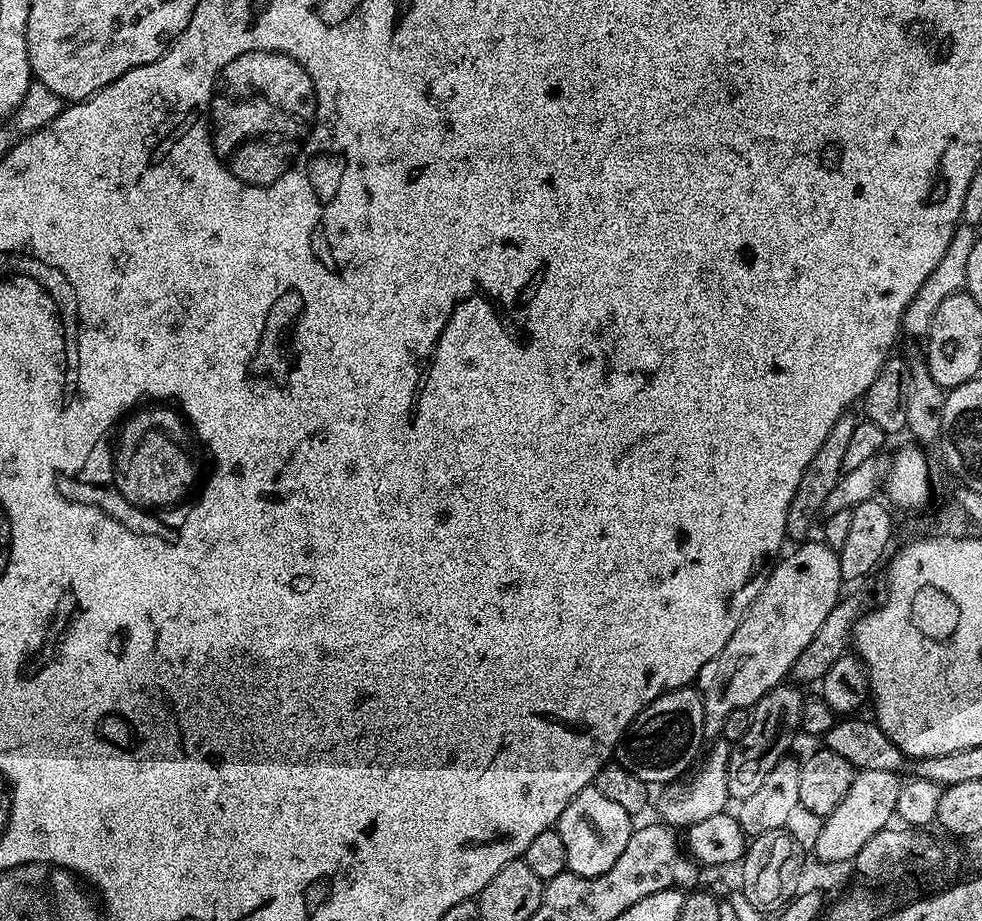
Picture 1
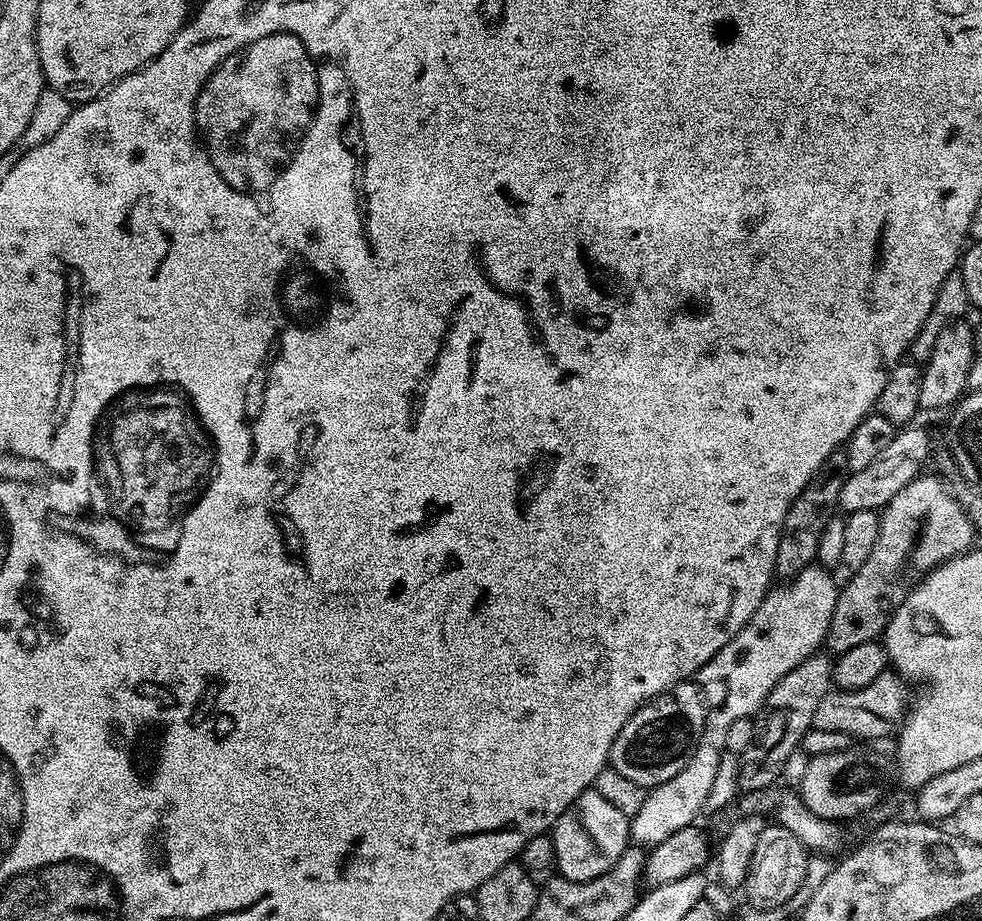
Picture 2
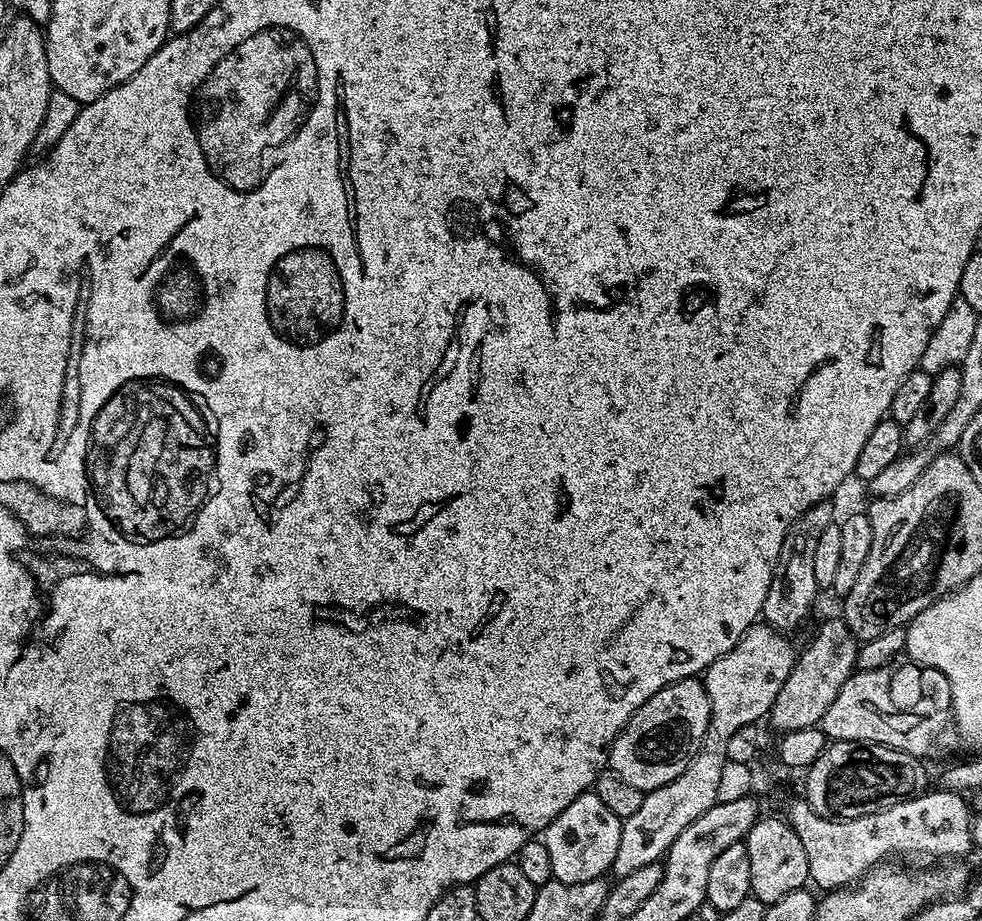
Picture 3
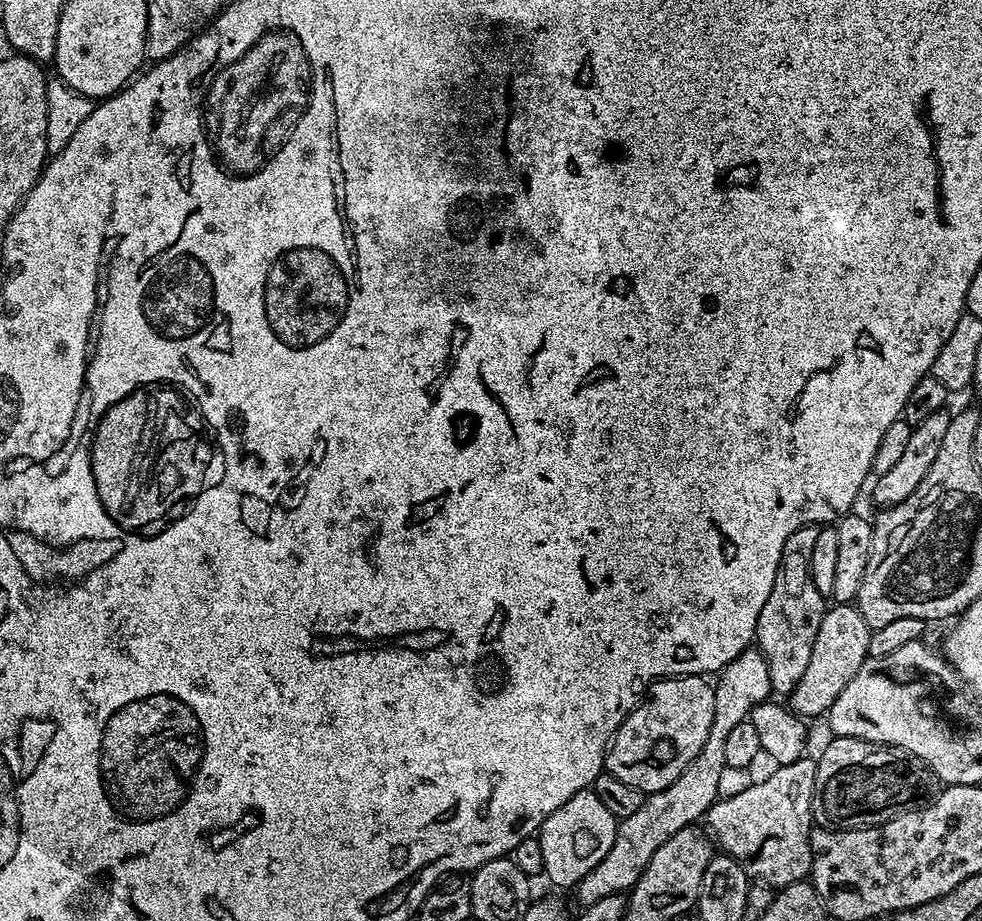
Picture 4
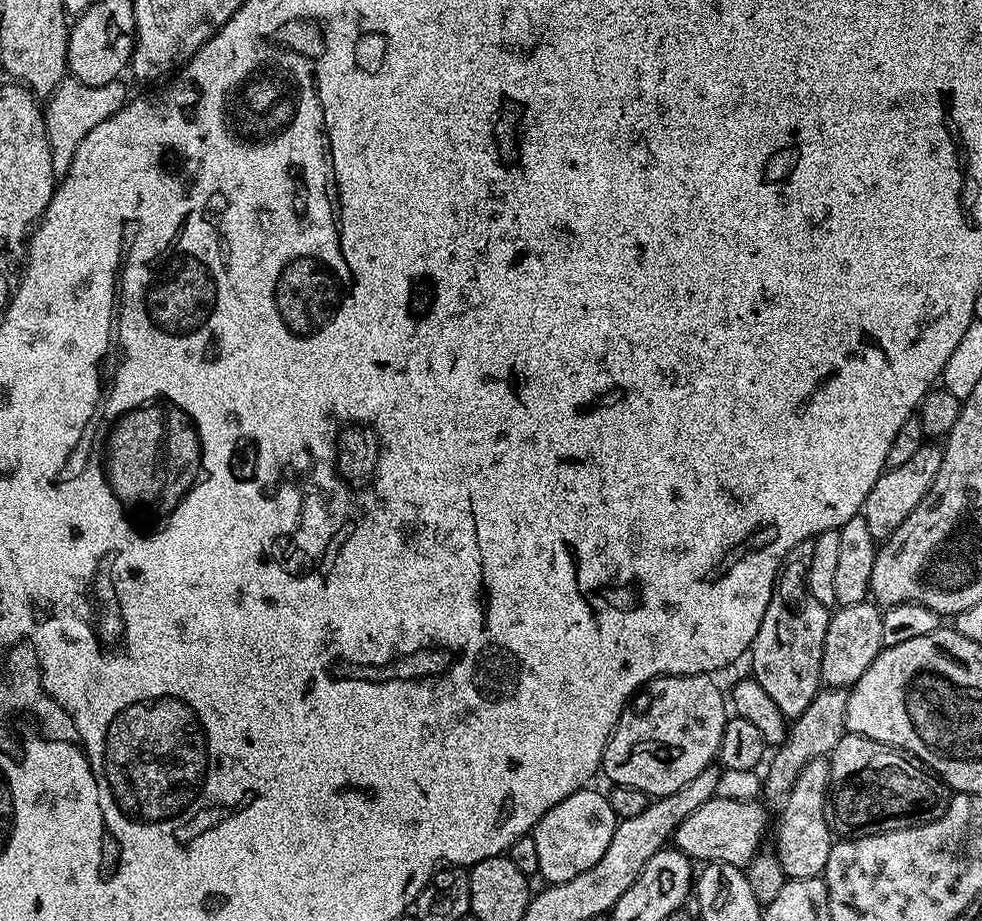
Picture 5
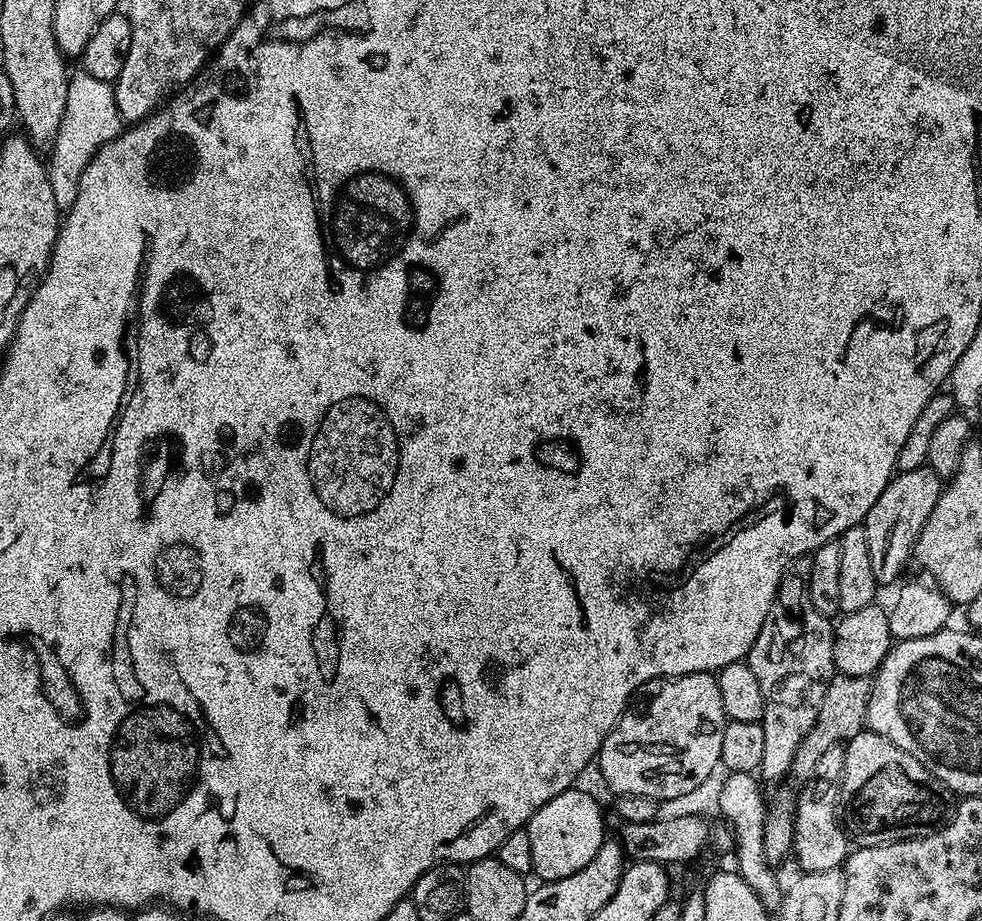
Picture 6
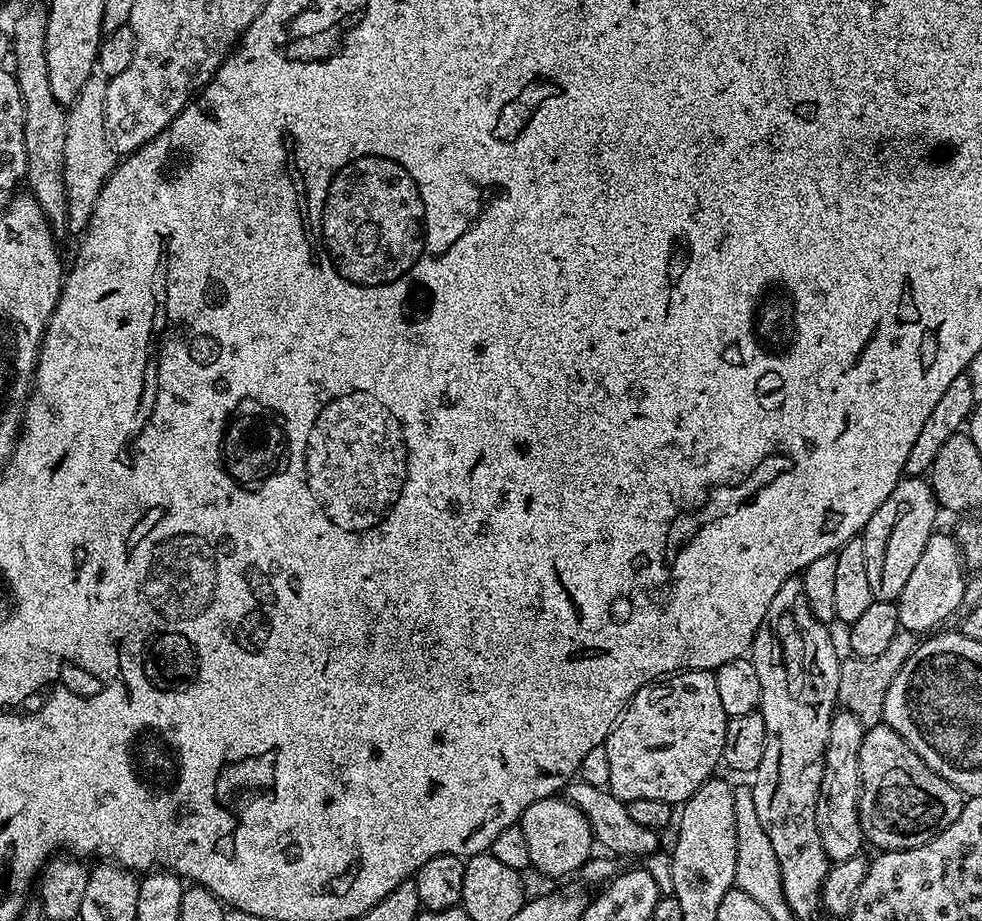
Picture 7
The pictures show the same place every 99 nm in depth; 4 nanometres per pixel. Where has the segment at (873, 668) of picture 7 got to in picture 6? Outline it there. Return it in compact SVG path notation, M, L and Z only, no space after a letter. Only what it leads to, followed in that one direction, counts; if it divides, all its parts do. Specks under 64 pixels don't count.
M835 675L826 686L826 698L822 698L822 706L818 706L818 718L814 718L814 726L802 738L798 750L794 754L794 762L790 766L788 776L791 779L807 782L816 774L818 762L822 754L835 744L843 745L865 731L868 723L868 703L872 693L872 680L866 676Z

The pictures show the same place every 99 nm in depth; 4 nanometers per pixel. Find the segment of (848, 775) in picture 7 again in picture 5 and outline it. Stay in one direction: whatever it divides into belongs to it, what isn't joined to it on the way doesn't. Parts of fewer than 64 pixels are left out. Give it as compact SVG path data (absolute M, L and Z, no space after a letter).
M821 758L810 762L798 774L794 782L794 790L790 790L788 799L783 801L780 812L780 821L776 824L776 845L774 851L778 862L782 862L782 870L785 877L797 880L798 878L810 878L820 876L826 866L826 858L830 858L830 850L834 843L834 833L830 827L830 817L826 811L828 799L828 762Z

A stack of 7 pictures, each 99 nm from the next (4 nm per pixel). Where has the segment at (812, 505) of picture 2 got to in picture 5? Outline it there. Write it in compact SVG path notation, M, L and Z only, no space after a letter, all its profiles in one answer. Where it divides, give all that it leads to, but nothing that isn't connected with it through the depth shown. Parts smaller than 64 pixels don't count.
M814 539L803 540L786 554L786 558L780 563L780 572L776 576L776 585L772 588L772 597L766 606L766 614L762 618L762 626L758 626L758 634L754 638L750 649L752 656L751 675L774 698L774 706L782 710L782 714L789 718L795 718L810 706L810 702L822 687L820 675L822 674L822 646L826 642L826 630L828 629L829 609L814 598L808 589L808 571L810 570L810 558L814 555Z

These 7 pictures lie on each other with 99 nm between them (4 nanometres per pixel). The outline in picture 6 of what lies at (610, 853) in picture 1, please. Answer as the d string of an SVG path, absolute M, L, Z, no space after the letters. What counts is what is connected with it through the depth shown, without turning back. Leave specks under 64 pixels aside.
M580 786L570 787L562 794L550 798L546 806L539 808L528 819L526 827L534 858L532 872L540 875L539 879L544 882L578 874L578 870L582 870L582 866L588 865L590 858L598 854L606 839L604 812L599 802L590 793L583 792Z

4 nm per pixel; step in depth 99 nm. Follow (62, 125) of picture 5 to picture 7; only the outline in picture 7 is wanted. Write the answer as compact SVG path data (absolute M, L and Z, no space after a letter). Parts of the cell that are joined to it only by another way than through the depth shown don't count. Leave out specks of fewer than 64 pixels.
M93 74L82 86L78 98L67 109L68 125L66 126L66 202L68 203L69 233L83 233L94 214L98 194L108 181L118 163L106 130L106 86L108 80L99 74Z

